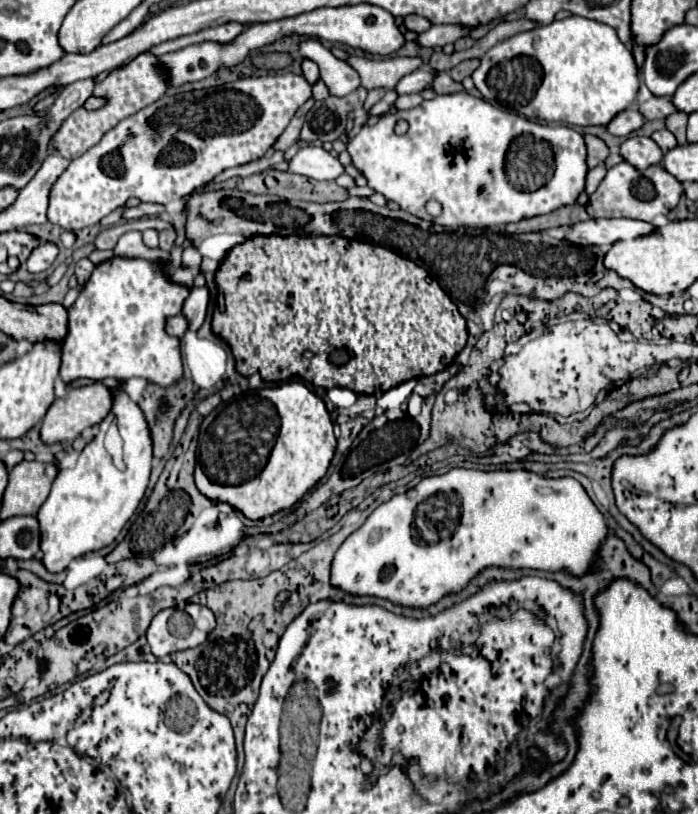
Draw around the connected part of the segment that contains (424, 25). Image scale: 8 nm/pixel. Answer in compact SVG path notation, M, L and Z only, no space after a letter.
M408 15L404 19L404 25L410 29L410 31L416 31L416 33L422 33L426 29L432 27L432 23L426 19L426 17L420 17L420 15Z

